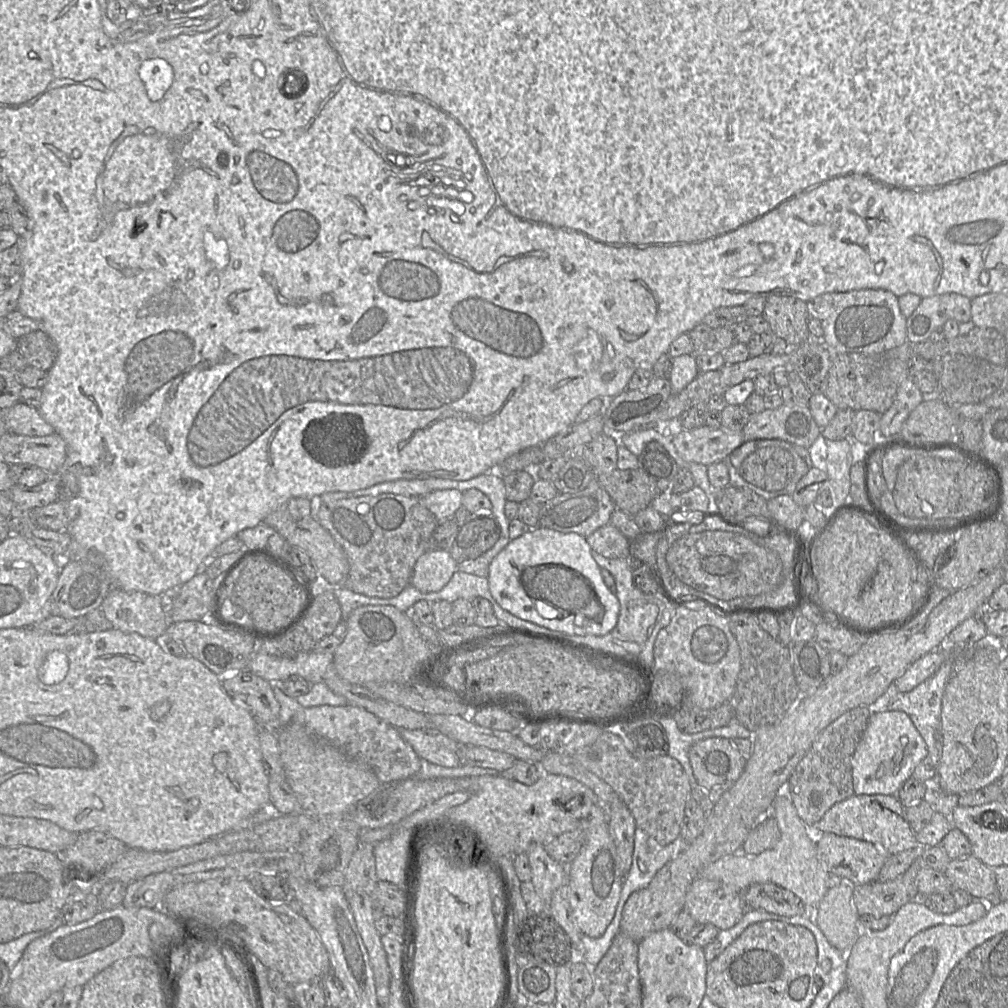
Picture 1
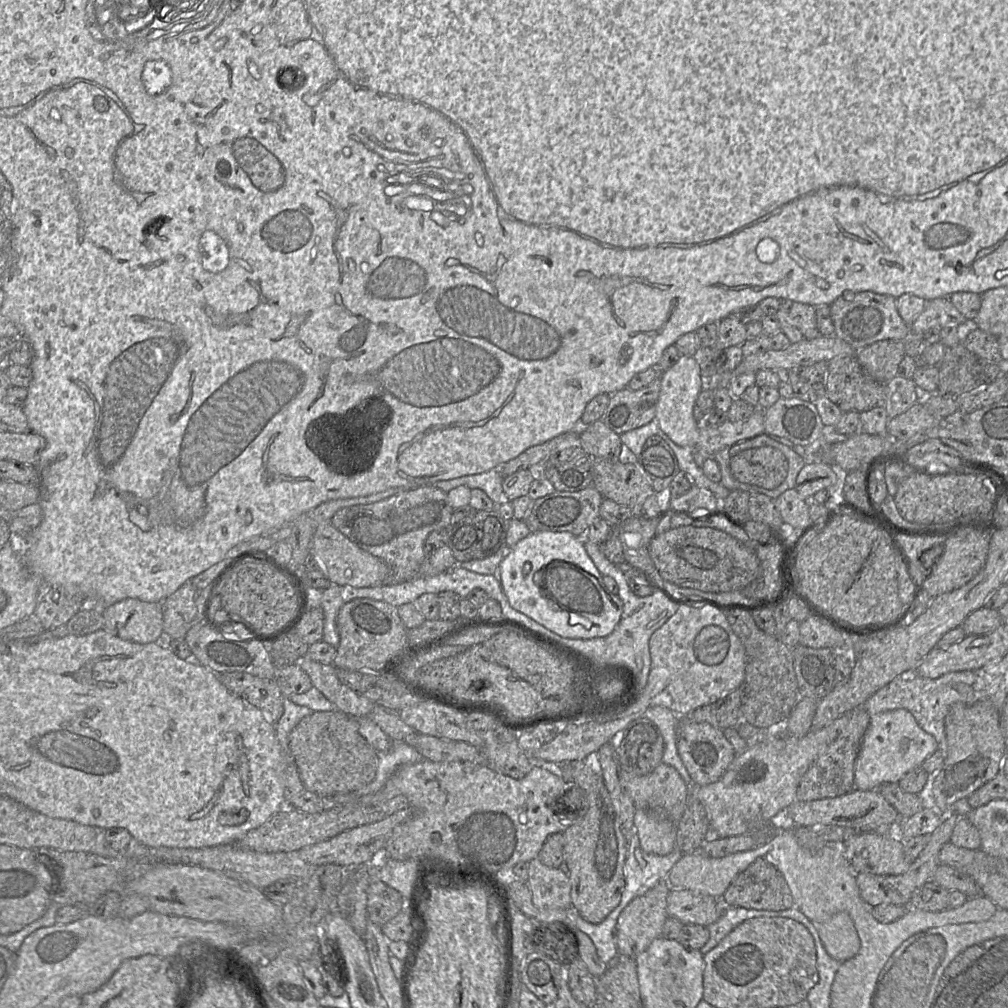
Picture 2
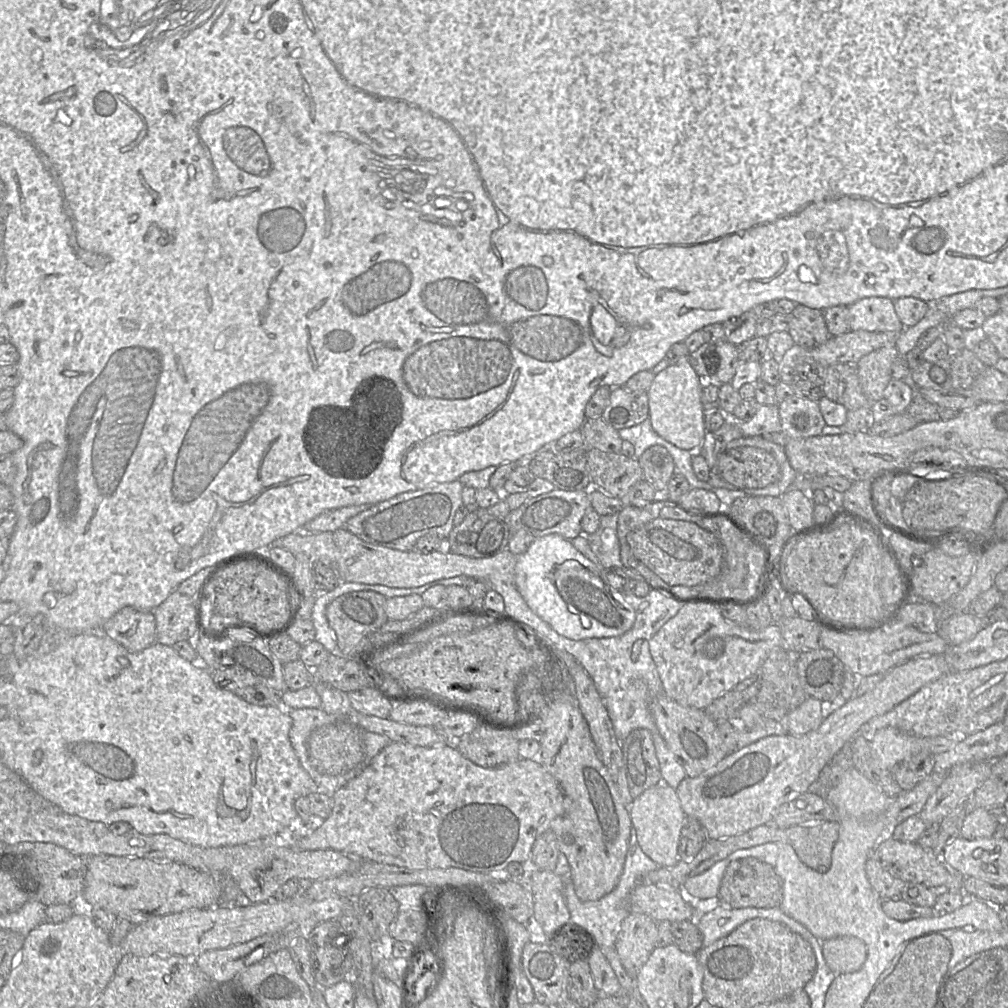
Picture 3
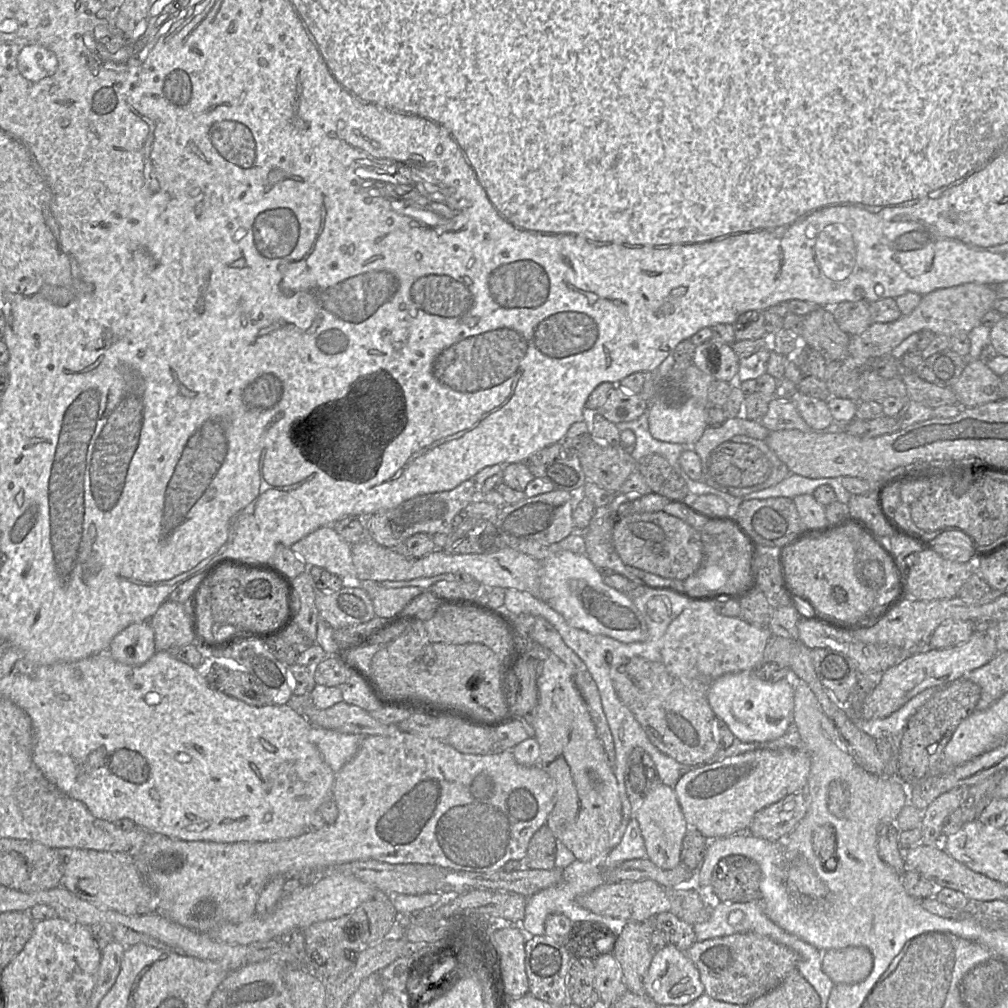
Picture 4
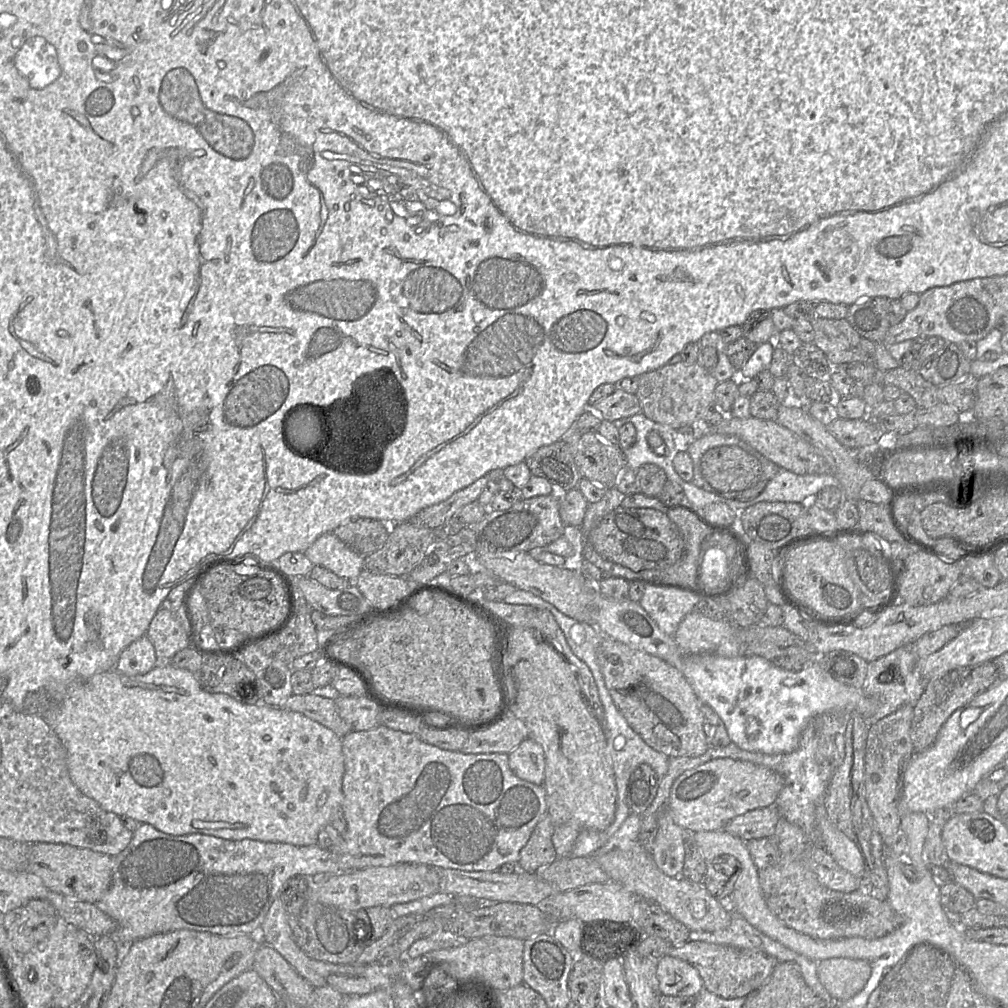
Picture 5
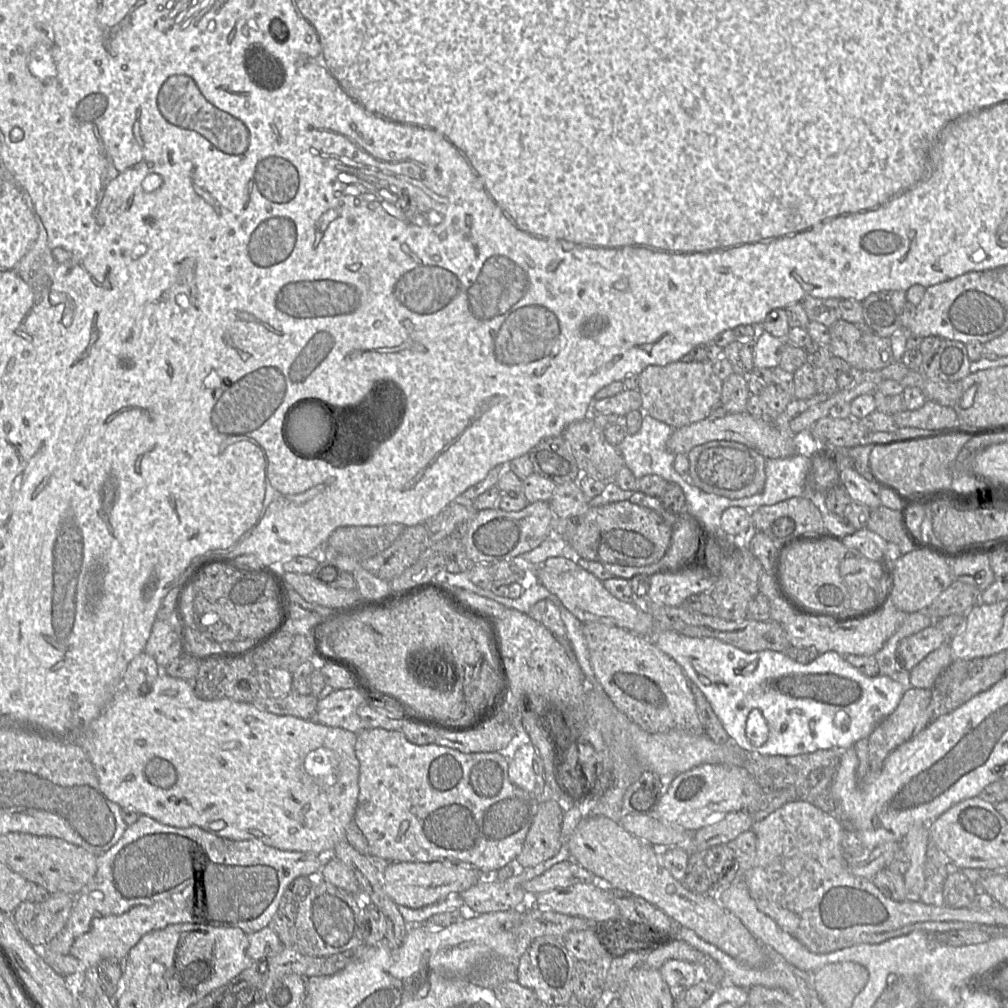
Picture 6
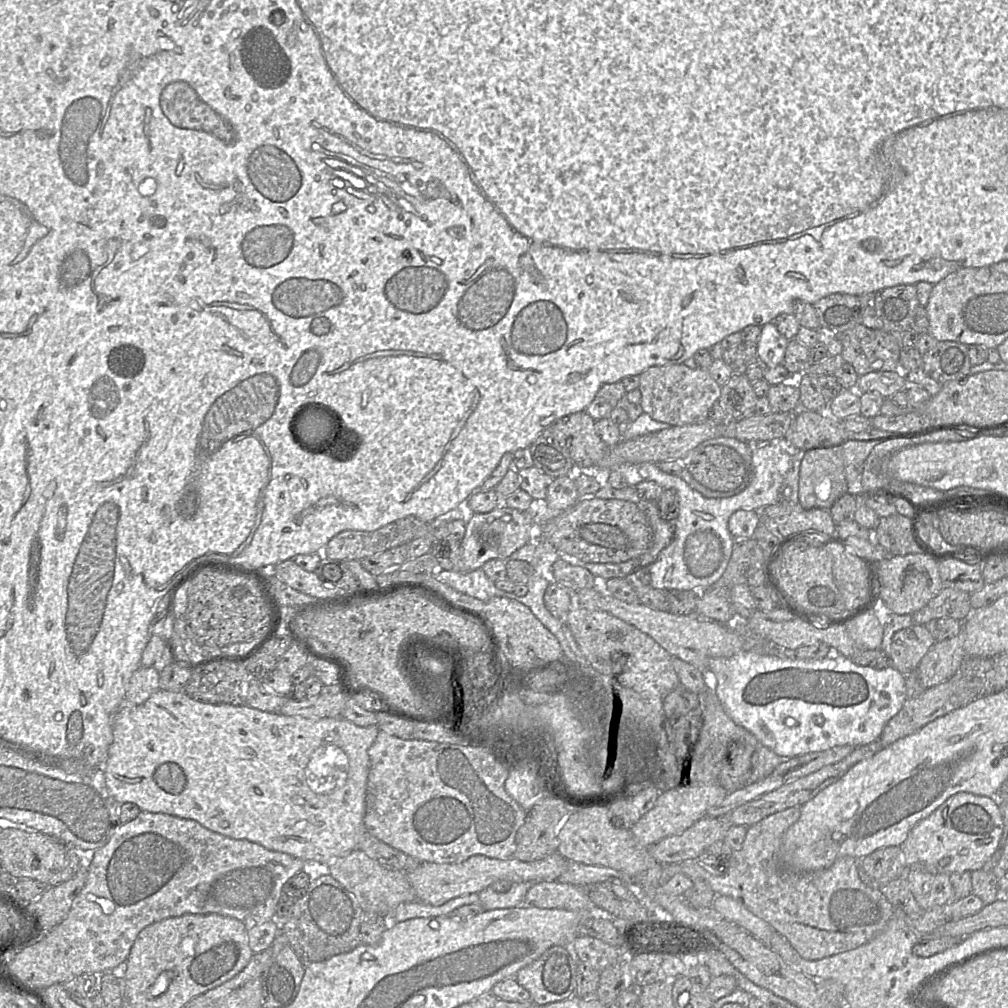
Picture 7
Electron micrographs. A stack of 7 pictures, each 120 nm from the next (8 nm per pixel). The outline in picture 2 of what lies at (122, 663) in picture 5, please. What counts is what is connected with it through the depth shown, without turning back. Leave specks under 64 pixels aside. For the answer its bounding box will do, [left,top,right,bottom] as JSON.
[104,598,163,644]

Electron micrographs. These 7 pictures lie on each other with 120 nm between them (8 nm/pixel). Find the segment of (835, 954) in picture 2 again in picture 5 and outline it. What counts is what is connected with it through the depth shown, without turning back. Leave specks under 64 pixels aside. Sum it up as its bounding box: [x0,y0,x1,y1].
[817,958,871,1004]

